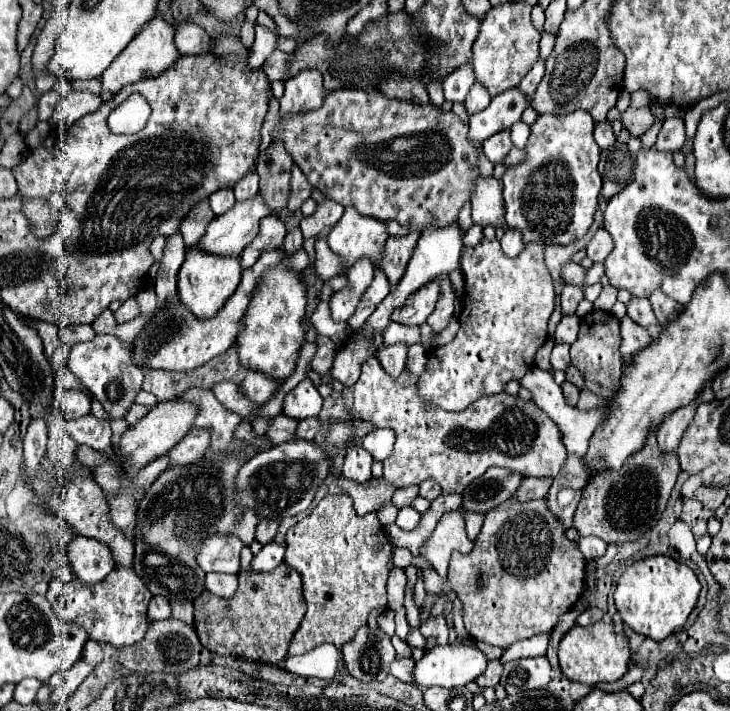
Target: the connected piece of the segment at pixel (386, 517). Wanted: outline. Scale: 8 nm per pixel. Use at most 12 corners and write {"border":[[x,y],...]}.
{"border":[[392,503],[378,511],[384,527],[396,523],[396,507]]}

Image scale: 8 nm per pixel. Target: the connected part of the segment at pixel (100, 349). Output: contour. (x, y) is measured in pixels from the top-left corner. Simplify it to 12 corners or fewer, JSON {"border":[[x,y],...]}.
{"border":[[96,335],[70,351],[70,371],[110,421],[124,419],[144,371],[130,345]]}

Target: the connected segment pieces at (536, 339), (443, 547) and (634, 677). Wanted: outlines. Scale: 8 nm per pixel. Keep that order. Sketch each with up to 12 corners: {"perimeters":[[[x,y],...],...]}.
{"perimeters":[[[544,245],[464,247],[460,331],[422,403],[462,411],[522,381],[548,339]],[[462,511],[446,513],[420,557],[446,579],[450,555],[468,553]],[[636,665],[614,683],[600,683],[598,689],[614,693],[640,681],[642,669]]]}

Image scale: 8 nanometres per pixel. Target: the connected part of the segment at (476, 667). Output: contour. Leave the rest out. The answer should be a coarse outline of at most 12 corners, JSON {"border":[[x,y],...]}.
{"border":[[454,643],[416,661],[414,685],[454,689],[486,669],[480,649]]}

